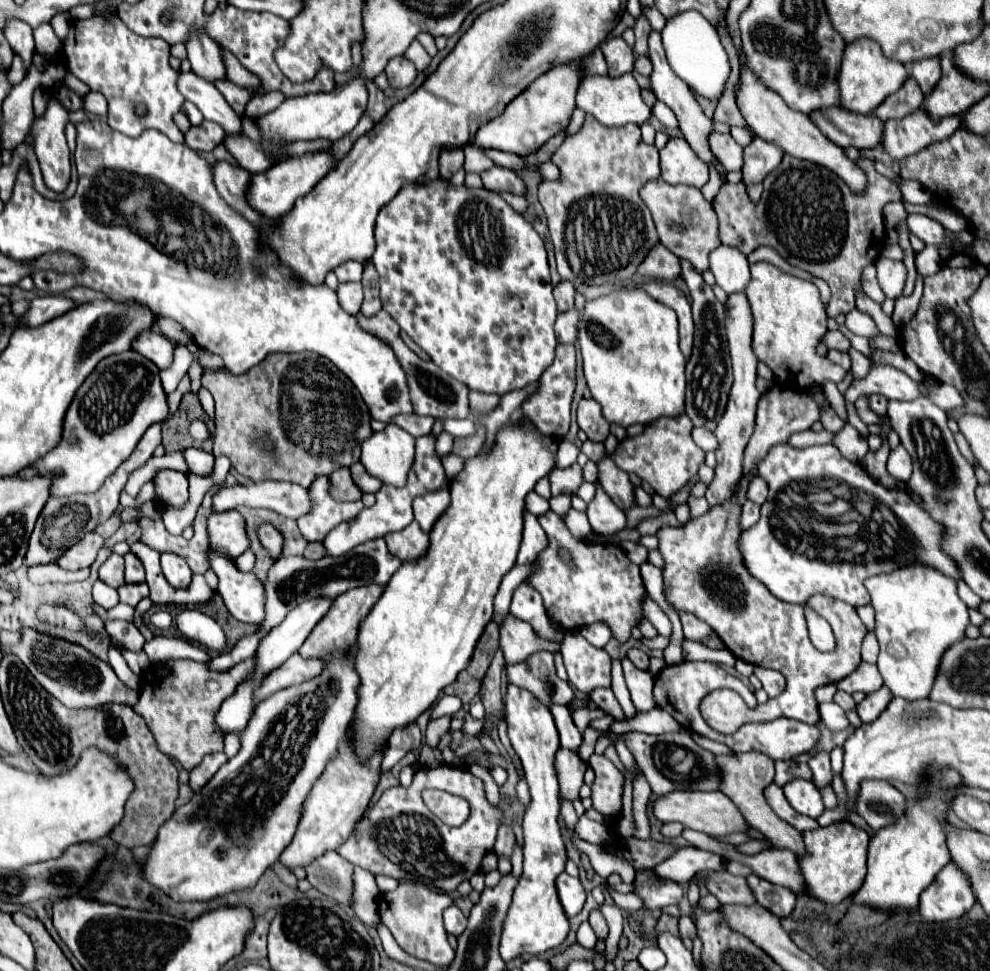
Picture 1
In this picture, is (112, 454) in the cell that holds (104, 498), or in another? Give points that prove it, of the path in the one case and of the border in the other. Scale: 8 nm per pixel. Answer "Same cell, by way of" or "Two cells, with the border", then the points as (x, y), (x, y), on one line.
Two cells, with the border (77, 494), (96, 493), (106, 481), (106, 478), (114, 474), (122, 465), (122, 462), (125, 462), (130, 457), (138, 443)

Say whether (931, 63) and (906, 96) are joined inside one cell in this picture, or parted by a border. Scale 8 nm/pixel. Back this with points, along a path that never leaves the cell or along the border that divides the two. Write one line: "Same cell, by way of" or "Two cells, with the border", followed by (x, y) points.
Two cells, with the border (909, 73), (912, 73), (912, 76), (920, 85), (920, 88), (922, 89), (922, 92), (925, 94), (925, 96)

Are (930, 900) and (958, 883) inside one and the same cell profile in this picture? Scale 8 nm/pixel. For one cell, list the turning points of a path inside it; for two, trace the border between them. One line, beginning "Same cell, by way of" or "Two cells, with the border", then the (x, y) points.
Same cell, by way of (943, 891)

